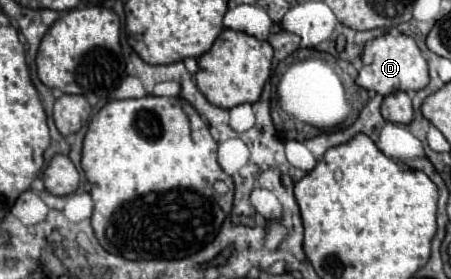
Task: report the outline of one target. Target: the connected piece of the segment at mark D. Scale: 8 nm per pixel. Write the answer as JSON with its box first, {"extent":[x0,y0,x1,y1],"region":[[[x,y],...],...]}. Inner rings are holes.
{"extent":[356,35,428,95],"region":[[[380,35],[366,43],[362,51],[362,63],[364,67],[358,73],[356,83],[364,89],[372,89],[380,95],[390,95],[396,91],[408,91],[414,93],[428,85],[428,65],[422,57],[422,51],[418,49],[416,41],[408,35]]]}

